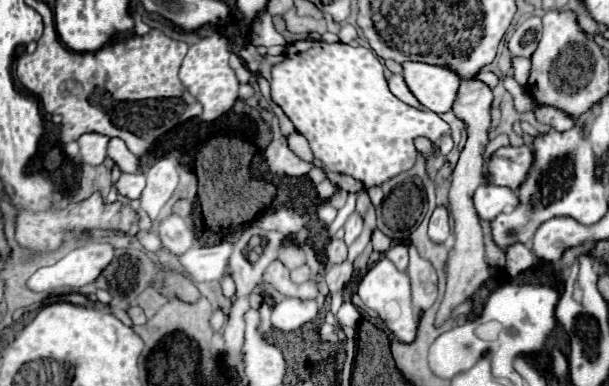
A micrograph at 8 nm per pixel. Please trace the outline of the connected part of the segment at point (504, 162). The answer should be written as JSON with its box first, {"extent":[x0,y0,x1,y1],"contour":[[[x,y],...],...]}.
{"extent":[482,146,532,188],"contour":[[[528,146],[498,148],[484,162],[484,172],[482,172],[484,184],[518,188],[520,180],[524,180],[530,166],[532,166],[532,150]]]}

